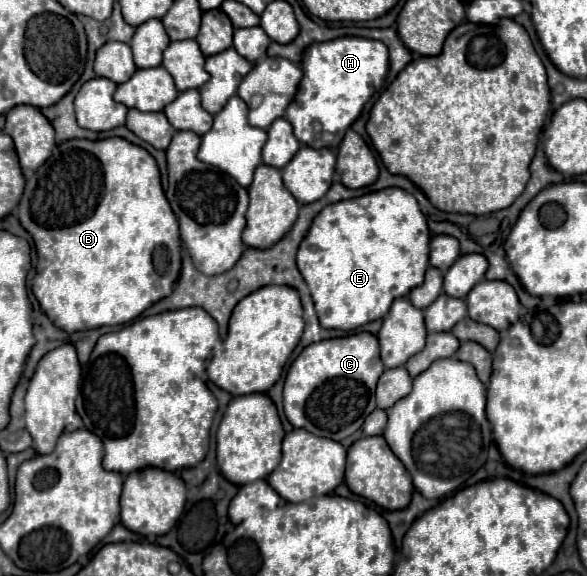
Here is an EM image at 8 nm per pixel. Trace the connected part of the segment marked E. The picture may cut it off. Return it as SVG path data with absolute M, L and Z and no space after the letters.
M403 188L377 190L325 206L313 218L297 252L297 266L311 290L321 326L351 332L367 322L383 318L395 298L407 296L411 288L423 283L425 268L429 266L429 238L427 218L415 196Z

